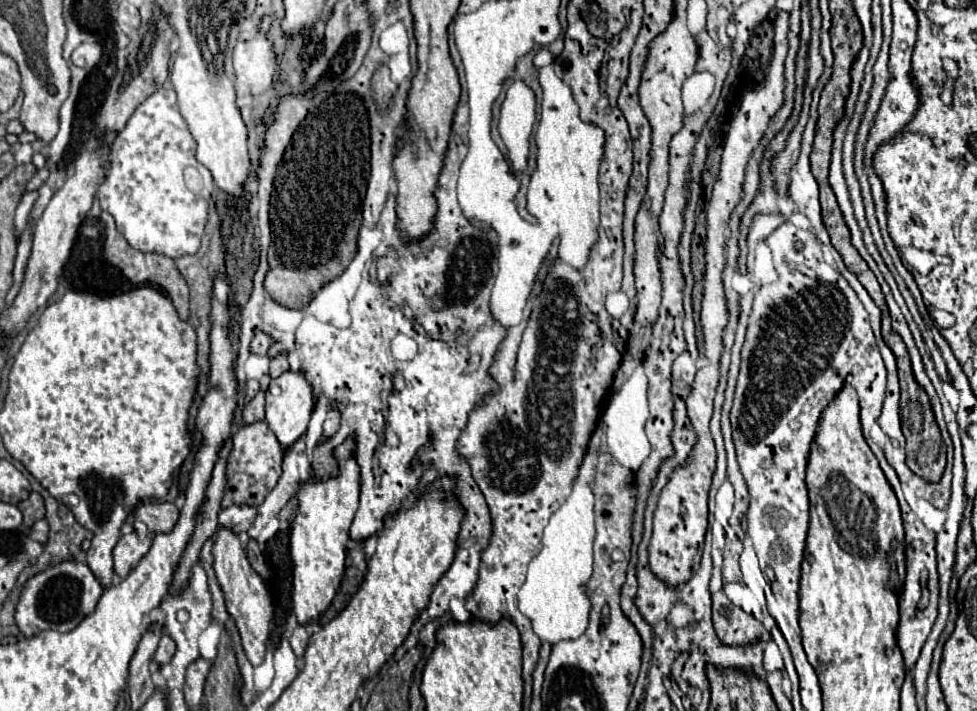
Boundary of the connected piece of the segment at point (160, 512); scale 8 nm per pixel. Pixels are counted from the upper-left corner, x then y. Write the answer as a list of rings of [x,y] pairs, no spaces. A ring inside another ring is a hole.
[[[147,501],[141,503],[133,515],[141,519],[151,533],[171,533],[171,529],[179,519],[179,509],[173,503]]]

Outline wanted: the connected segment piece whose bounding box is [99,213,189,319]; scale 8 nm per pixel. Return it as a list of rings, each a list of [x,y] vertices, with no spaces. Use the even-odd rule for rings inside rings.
[[[101,213],[99,219],[105,225],[105,257],[107,257],[107,261],[111,261],[111,265],[119,267],[123,271],[123,275],[133,283],[149,283],[149,285],[161,287],[167,293],[167,297],[173,301],[179,317],[187,319],[189,317],[189,289],[187,289],[187,283],[181,277],[179,269],[175,267],[173,259],[167,255],[159,255],[159,253],[143,253],[143,251],[131,249],[131,245],[127,245],[125,237],[115,229],[115,221],[109,213]]]

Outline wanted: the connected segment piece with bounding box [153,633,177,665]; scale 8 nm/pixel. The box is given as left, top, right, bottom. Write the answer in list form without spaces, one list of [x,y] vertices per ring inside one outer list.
[[[163,633],[161,641],[159,641],[159,647],[157,647],[157,653],[155,653],[153,659],[155,659],[159,665],[165,665],[165,663],[169,663],[171,657],[175,655],[175,649],[177,649],[175,641],[173,641],[167,633]]]

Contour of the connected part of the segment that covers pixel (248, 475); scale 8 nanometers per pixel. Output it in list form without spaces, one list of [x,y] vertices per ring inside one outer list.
[[[257,421],[251,425],[243,425],[235,437],[233,437],[233,451],[227,461],[227,485],[225,485],[225,495],[221,507],[231,507],[231,505],[249,505],[249,507],[259,507],[265,497],[275,489],[283,469],[283,453],[285,449],[277,441],[275,433],[271,433],[269,425],[265,421]]]

